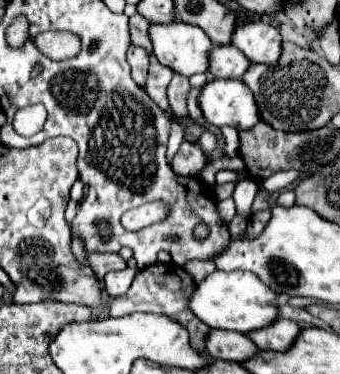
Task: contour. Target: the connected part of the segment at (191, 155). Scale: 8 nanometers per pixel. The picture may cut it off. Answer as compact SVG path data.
M183 141L177 155L173 157L171 161L171 167L177 175L185 175L185 177L195 177L201 167L205 165L207 157L201 153L199 145L193 145L193 143L187 143Z

